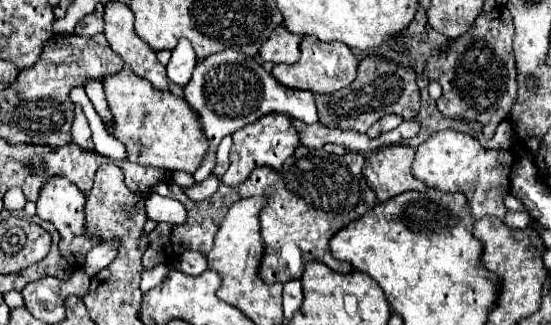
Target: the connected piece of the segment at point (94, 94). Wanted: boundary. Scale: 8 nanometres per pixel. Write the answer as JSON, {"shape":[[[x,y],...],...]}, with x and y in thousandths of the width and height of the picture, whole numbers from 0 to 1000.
{"shape":[[[178,246],[156,258],[156,289],[160,289],[160,302],[167,308],[167,320],[171,320],[174,345],[181,351],[185,375],[189,375],[192,388],[200,388],[200,382],[207,375],[207,357],[203,357],[203,345],[200,345],[200,332],[196,332],[196,314],[192,314],[192,295],[189,295],[189,271],[185,271],[185,258],[181,258]]]}

